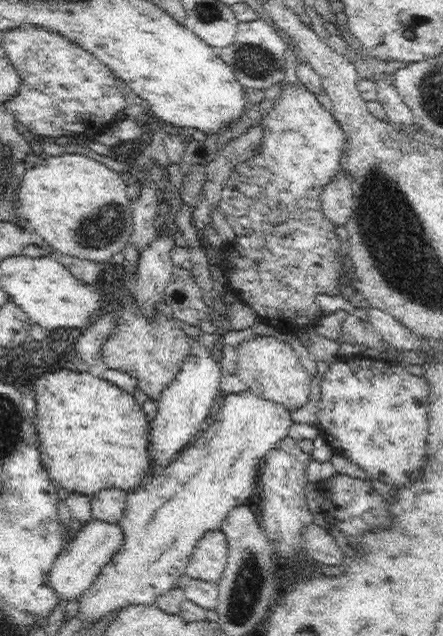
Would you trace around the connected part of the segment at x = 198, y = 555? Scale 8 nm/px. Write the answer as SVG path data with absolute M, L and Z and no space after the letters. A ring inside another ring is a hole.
M221 530L207 532L197 541L187 564L186 574L193 580L217 582L228 562L228 545Z

